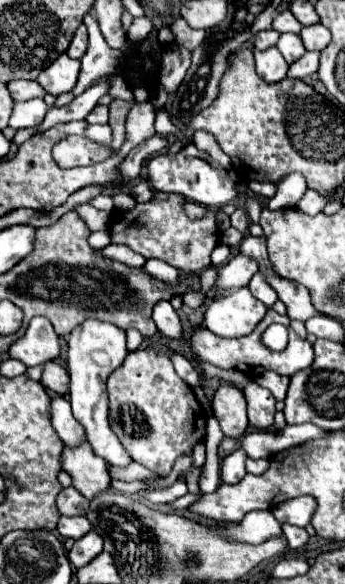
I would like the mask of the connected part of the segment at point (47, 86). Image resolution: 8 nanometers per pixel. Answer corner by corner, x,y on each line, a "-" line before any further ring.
62,53
50,67
46,67
36,81
44,87
46,93
58,97
62,93
72,91
76,79
80,73
80,61
70,59
66,53

